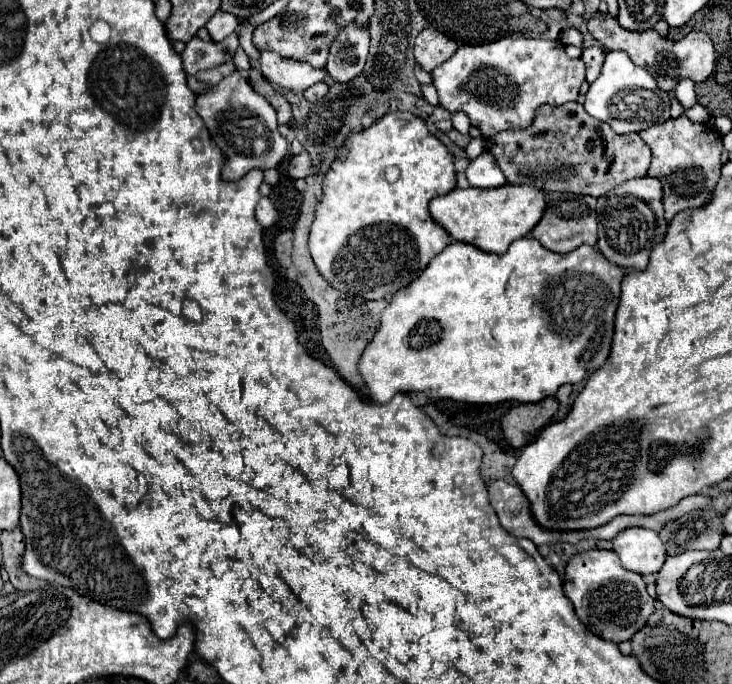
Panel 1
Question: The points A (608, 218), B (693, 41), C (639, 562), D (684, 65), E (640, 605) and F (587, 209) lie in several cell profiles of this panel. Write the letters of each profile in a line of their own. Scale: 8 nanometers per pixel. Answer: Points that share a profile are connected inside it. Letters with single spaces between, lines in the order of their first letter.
A
B D
C
E
F

